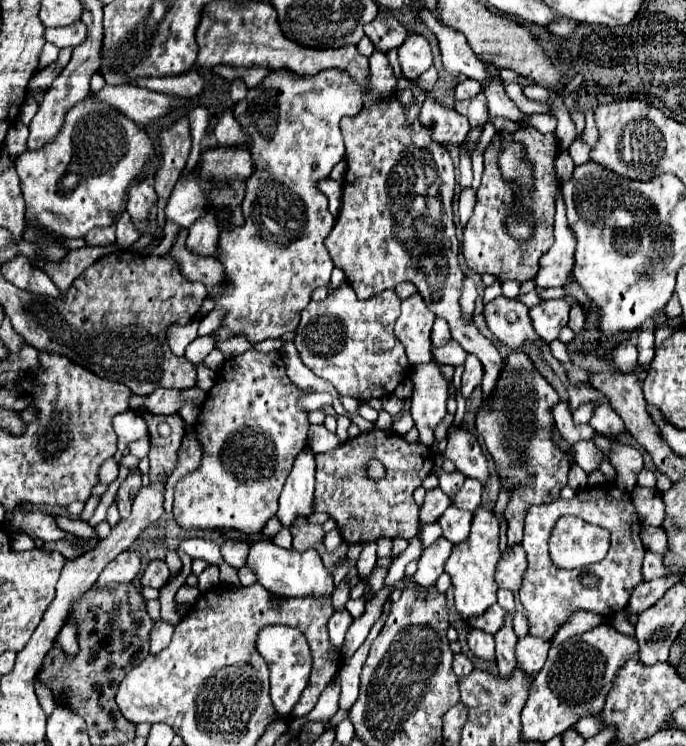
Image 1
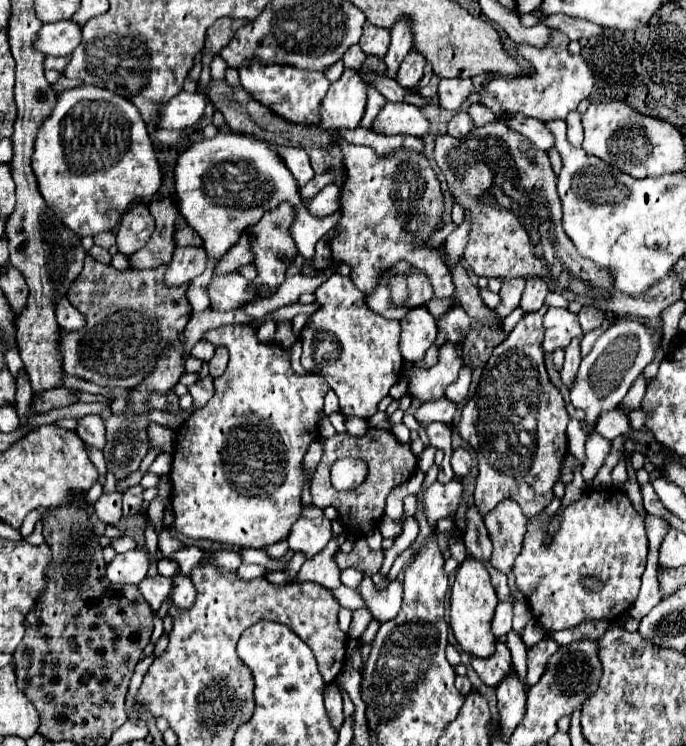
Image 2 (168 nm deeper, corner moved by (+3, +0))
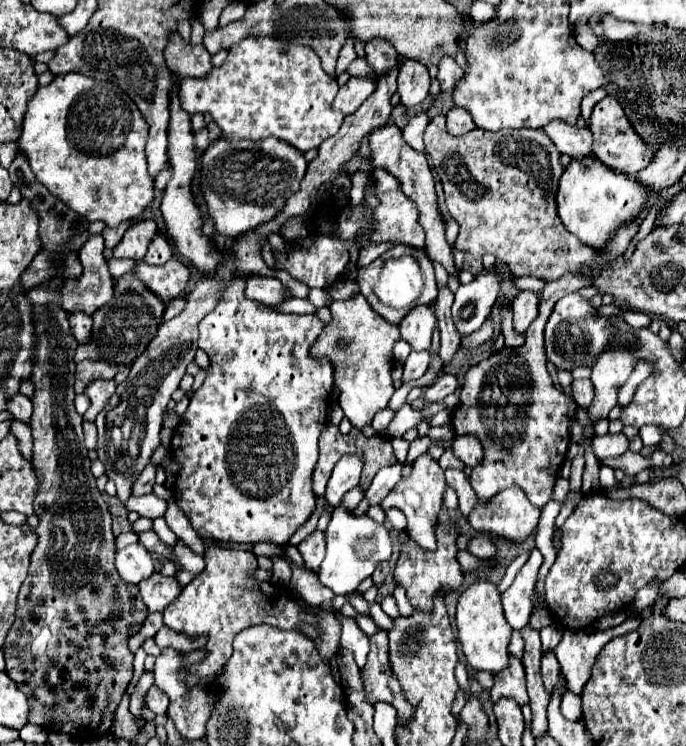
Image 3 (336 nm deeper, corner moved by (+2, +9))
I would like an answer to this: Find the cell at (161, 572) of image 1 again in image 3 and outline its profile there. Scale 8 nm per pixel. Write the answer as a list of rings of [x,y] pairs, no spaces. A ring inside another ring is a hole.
[[[154,571],[146,581],[138,583],[140,595],[148,607],[150,613],[154,611],[164,611],[180,593],[180,585],[174,577],[166,577],[160,571]]]

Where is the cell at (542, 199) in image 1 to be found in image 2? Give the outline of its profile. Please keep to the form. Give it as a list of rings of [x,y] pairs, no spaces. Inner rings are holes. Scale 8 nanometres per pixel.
[[[521,278],[517,280],[503,280],[503,290],[499,292],[501,302],[495,308],[495,316],[497,320],[503,320],[505,316],[509,316],[515,308],[517,308],[517,298],[521,298],[521,290],[525,288],[525,282],[521,282]]]

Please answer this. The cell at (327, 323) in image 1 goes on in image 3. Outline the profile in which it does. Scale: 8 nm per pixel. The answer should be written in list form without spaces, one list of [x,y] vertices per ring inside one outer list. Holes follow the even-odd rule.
[[[358,293],[344,301],[334,301],[330,305],[332,319],[324,325],[318,341],[310,347],[310,357],[328,359],[334,367],[334,385],[340,391],[340,407],[350,423],[358,429],[368,425],[376,411],[386,409],[394,387],[390,379],[394,355],[392,349],[400,339],[398,327],[390,325],[386,319],[364,301]]]

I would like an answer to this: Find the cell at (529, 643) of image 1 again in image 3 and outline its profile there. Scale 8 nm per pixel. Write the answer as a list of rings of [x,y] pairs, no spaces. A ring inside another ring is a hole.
[[[544,651],[540,673],[542,673],[542,681],[544,681],[546,691],[552,691],[554,683],[558,681],[558,673],[560,673],[560,665],[558,665],[558,659],[556,659],[554,651]]]

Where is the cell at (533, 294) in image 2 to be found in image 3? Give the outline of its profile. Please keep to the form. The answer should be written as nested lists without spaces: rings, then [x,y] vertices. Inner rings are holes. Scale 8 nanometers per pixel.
[[[520,291],[518,293],[518,297],[512,303],[514,327],[518,333],[524,333],[530,327],[530,323],[536,319],[538,303],[540,303],[540,297],[536,291]]]

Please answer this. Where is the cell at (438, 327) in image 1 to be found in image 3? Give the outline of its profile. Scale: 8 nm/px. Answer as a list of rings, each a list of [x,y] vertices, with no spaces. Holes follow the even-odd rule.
[[[482,271],[478,279],[460,285],[452,305],[452,319],[460,335],[470,335],[488,319],[492,305],[498,297],[498,273]]]

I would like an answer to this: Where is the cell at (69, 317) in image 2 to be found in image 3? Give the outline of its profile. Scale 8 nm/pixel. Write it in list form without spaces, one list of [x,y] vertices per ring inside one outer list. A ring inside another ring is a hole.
[[[70,313],[70,331],[78,339],[78,343],[86,343],[90,339],[90,329],[92,329],[92,317],[86,313]]]

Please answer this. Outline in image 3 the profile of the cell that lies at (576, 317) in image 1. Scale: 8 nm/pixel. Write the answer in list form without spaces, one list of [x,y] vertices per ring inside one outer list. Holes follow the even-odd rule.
[[[576,379],[572,383],[572,397],[580,407],[588,407],[592,403],[592,383],[588,379]]]

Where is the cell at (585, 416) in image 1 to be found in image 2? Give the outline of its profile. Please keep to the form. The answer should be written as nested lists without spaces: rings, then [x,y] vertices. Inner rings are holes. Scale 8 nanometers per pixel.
[[[618,409],[601,413],[595,429],[596,432],[610,441],[618,436],[625,435],[630,430],[627,417]]]

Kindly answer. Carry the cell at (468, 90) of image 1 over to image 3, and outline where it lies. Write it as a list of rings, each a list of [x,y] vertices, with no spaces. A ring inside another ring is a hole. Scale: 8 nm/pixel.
[[[444,57],[438,65],[438,81],[440,81],[440,91],[452,91],[454,85],[464,77],[464,71],[458,67],[458,63],[452,57]]]

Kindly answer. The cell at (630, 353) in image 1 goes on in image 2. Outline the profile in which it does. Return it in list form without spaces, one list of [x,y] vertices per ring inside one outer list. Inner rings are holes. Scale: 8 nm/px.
[[[621,318],[599,336],[591,352],[581,360],[577,380],[571,388],[571,404],[585,412],[583,422],[595,426],[601,412],[615,410],[625,398],[631,384],[641,376],[645,366],[655,360],[655,350],[661,344],[661,334],[643,322]]]

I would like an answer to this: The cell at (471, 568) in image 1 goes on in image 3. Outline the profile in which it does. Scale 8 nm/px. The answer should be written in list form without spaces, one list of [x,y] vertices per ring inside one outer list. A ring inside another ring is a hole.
[[[476,579],[456,603],[456,627],[458,627],[458,641],[462,643],[462,651],[466,655],[468,665],[478,671],[498,673],[508,665],[508,643],[512,627],[504,619],[500,591],[494,583],[486,579]]]

